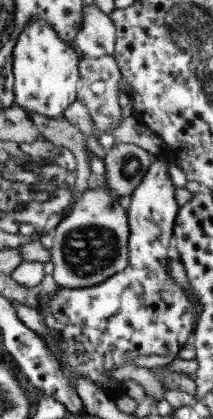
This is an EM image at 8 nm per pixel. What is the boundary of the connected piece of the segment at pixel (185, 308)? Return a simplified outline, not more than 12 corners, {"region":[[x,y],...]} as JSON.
{"region":[[154,156],[127,199],[128,266],[58,288],[41,339],[65,378],[174,355],[195,304],[172,279],[180,207]]}

